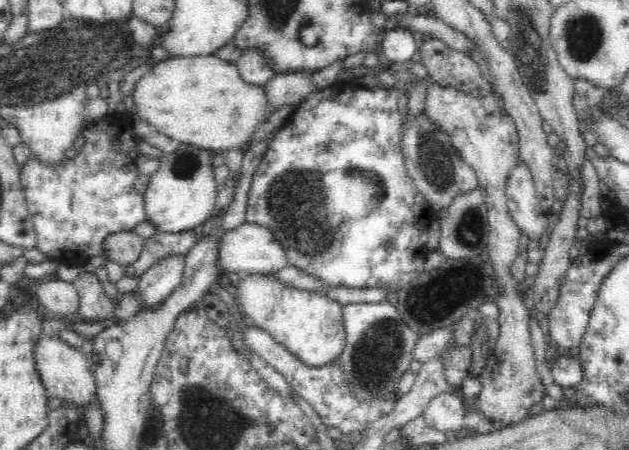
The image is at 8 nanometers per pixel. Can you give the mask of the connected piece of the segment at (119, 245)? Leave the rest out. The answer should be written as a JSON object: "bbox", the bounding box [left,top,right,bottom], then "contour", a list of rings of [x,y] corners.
{"bbox":[102,230,145,267],"contour":[[[133,230],[120,231],[107,236],[102,245],[102,255],[121,267],[128,267],[140,258],[144,245],[145,239],[140,238]]]}

